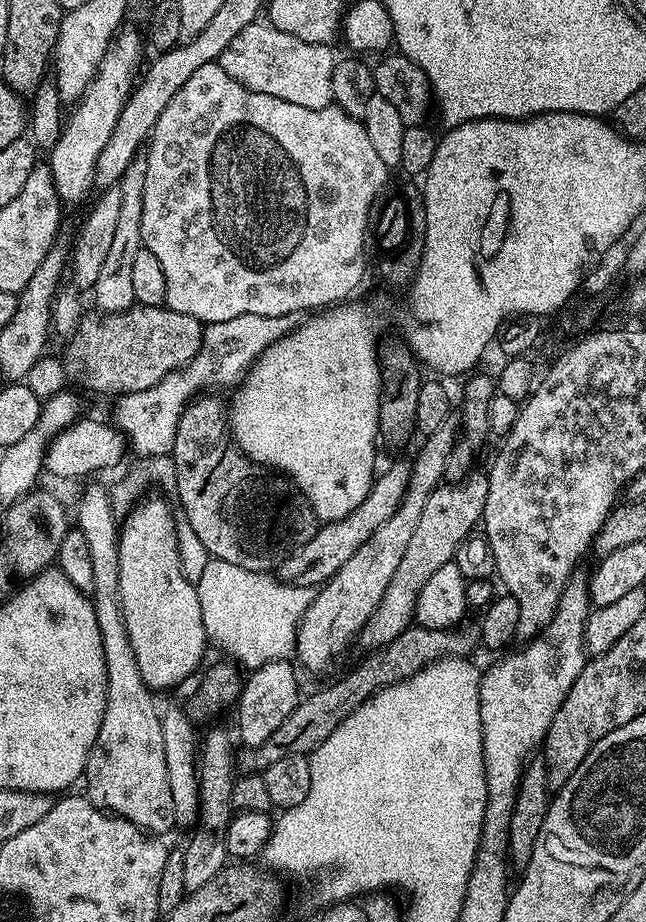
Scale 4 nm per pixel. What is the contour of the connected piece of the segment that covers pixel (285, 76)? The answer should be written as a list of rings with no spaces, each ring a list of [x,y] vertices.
[[[255,22],[246,26],[246,30],[242,30],[242,34],[238,34],[230,46],[226,46],[218,63],[224,67],[226,74],[258,94],[270,94],[270,98],[282,98],[282,102],[294,102],[294,106],[327,108],[333,103],[332,75],[338,59],[337,53],[332,51],[327,44],[302,42],[302,38],[294,38],[294,34],[286,34],[267,22]]]

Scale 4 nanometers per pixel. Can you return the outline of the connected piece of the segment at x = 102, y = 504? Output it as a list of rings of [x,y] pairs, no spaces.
[[[92,484],[80,496],[80,505],[74,508],[74,520],[80,532],[85,535],[90,550],[90,563],[94,569],[94,590],[90,594],[94,614],[98,618],[98,630],[102,634],[102,654],[106,658],[106,710],[98,730],[98,738],[88,756],[86,795],[101,810],[115,814],[121,820],[128,820],[137,828],[149,834],[164,834],[174,828],[174,798],[170,798],[170,782],[166,779],[166,750],[162,750],[162,715],[156,709],[153,689],[146,686],[142,670],[138,670],[138,658],[134,646],[130,646],[130,634],[126,634],[126,622],[122,614],[120,586],[118,584],[118,546],[120,529],[118,514],[112,508],[112,498],[107,487]]]

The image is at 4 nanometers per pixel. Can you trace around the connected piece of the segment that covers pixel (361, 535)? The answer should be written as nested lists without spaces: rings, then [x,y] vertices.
[[[409,459],[394,463],[386,471],[383,469],[357,509],[351,511],[346,518],[325,521],[317,527],[314,537],[281,562],[276,569],[277,579],[286,584],[311,588],[319,587],[330,579],[342,568],[343,563],[350,560],[351,555],[362,546],[363,542],[366,542],[367,538],[370,538],[374,531],[378,530],[398,510],[402,498],[405,497],[406,488],[409,486],[411,473],[412,463]]]

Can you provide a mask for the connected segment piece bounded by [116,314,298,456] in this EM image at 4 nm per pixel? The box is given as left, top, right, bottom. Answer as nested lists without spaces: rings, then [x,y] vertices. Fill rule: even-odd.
[[[238,314],[230,322],[214,322],[204,329],[202,346],[188,367],[171,372],[158,386],[150,390],[138,390],[119,397],[116,412],[122,419],[133,416],[132,432],[136,436],[149,436],[156,440],[155,455],[167,456],[178,434],[178,418],[192,399],[205,390],[216,390],[219,384],[239,385],[245,372],[274,342],[291,332],[298,323],[296,316],[267,316],[266,314]]]

